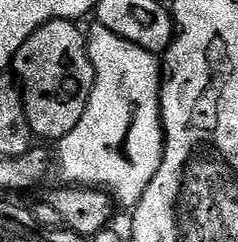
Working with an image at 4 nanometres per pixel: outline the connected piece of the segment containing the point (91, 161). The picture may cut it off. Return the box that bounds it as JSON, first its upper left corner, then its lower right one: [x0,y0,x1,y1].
[57,24,163,211]

